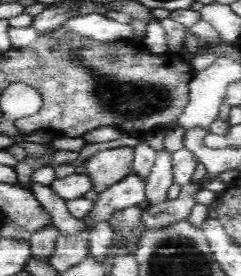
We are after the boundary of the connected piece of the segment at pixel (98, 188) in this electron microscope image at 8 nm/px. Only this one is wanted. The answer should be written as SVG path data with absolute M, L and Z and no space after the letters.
M117 147L98 152L84 163L92 191L100 194L132 174L133 147Z

